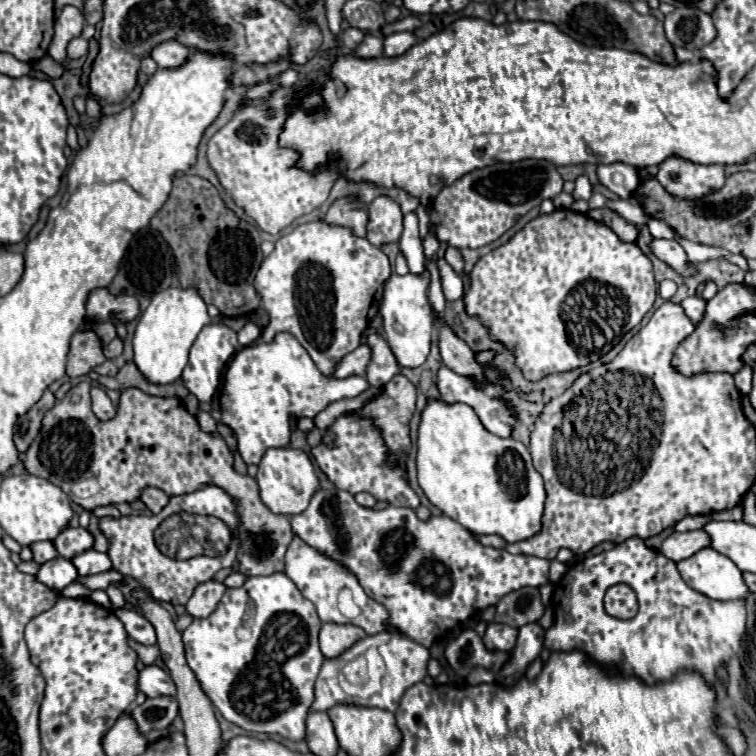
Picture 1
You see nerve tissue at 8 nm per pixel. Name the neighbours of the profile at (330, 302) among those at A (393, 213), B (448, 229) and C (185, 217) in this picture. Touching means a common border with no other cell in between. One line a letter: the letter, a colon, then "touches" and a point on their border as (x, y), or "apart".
A: touches (372, 243)
B: apart
C: touches (254, 286)

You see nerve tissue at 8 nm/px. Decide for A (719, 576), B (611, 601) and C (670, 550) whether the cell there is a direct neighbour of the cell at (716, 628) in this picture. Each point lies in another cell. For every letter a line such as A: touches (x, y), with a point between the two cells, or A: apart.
A: touches (703, 593)
B: touches (634, 593)
C: touches (666, 556)

